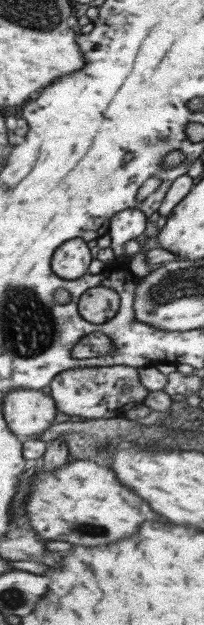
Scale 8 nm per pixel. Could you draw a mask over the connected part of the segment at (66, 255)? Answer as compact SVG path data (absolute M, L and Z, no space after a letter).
M65 240L55 248L51 258L53 275L63 280L76 280L87 273L90 264L90 249L83 240Z

